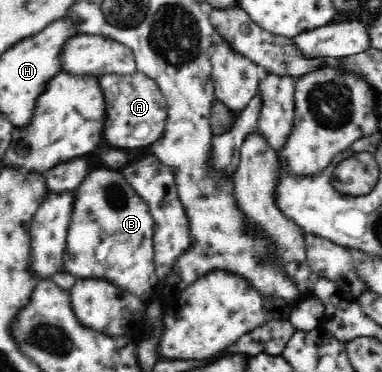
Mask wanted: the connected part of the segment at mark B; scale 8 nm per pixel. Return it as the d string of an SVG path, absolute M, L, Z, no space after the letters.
M102 167L88 175L76 189L72 223L68 229L68 247L64 255L64 271L77 278L106 280L126 288L144 301L150 301L159 289L154 259L154 218L148 202L134 190L119 169Z

